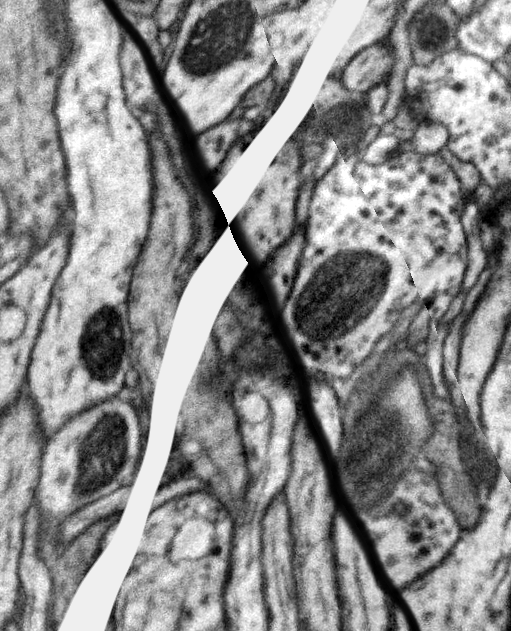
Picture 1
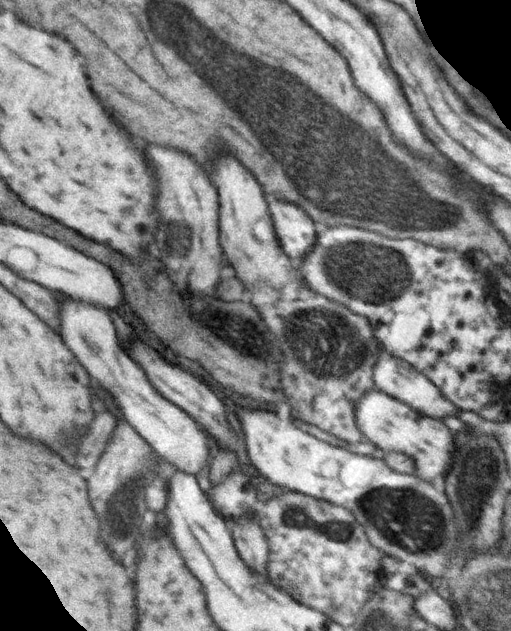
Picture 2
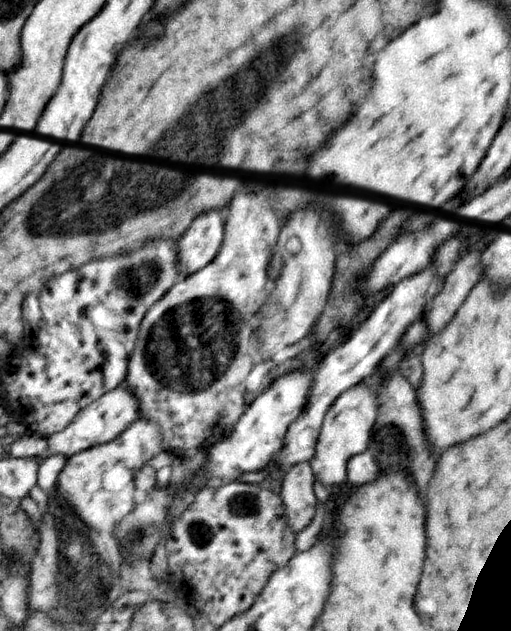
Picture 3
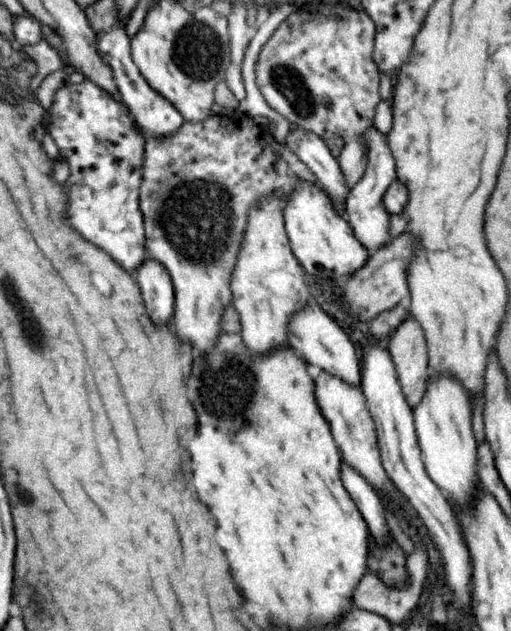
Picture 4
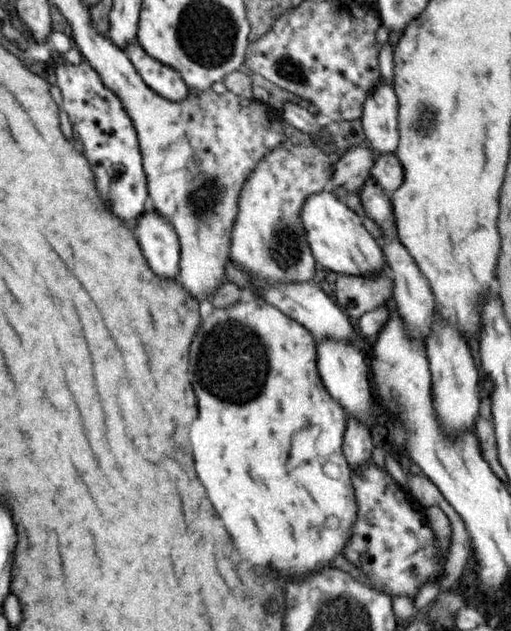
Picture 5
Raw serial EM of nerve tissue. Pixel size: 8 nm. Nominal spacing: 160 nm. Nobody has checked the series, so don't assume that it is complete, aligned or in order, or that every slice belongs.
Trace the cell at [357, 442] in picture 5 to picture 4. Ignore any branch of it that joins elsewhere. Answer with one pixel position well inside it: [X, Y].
[370, 503]

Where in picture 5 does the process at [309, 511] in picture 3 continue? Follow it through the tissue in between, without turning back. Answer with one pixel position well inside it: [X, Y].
[353, 170]

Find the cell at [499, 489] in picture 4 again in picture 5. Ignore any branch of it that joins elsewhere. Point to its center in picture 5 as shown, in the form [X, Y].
[484, 428]

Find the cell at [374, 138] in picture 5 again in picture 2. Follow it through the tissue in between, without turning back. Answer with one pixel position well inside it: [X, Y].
[88, 332]

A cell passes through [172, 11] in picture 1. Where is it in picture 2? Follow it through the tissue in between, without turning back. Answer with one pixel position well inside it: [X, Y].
[432, 608]

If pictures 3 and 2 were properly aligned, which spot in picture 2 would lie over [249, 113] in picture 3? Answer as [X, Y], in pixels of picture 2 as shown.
[228, 99]

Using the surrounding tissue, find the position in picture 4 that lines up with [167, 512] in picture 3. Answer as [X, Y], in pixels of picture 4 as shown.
[249, 70]

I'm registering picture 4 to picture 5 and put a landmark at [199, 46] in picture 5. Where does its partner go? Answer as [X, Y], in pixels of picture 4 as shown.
[193, 65]

